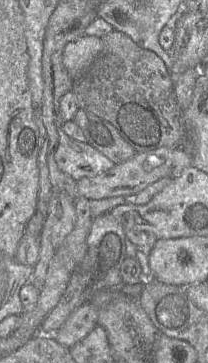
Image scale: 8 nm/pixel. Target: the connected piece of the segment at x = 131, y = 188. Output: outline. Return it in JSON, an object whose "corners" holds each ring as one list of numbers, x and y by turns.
{"corners":[[161,147,155,150,137,153,130,160,115,164,111,169,94,177,84,177,76,181,79,196,88,200,100,200,110,197,127,196,141,192,150,184,165,178,177,178,188,167,191,158,181,148]]}

